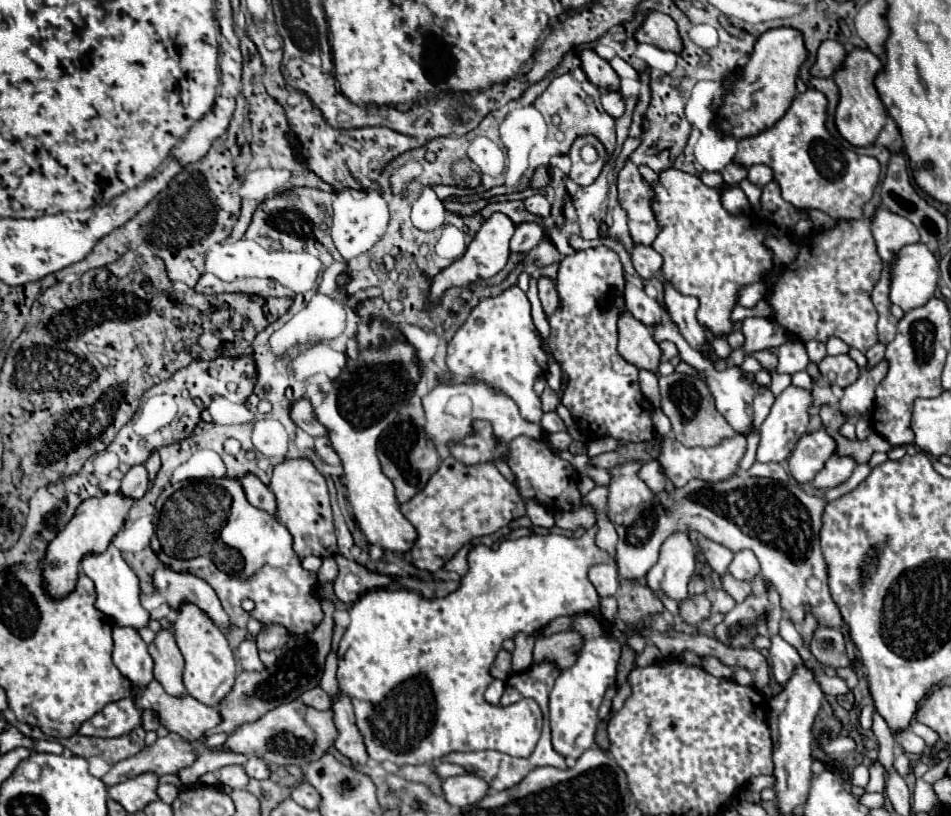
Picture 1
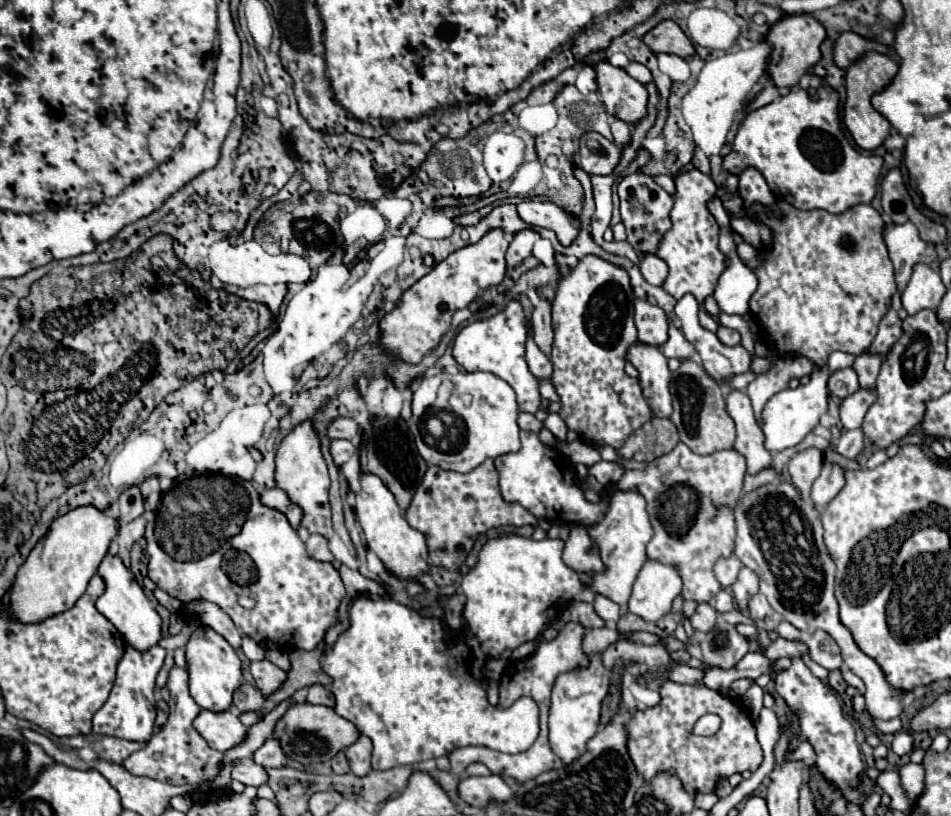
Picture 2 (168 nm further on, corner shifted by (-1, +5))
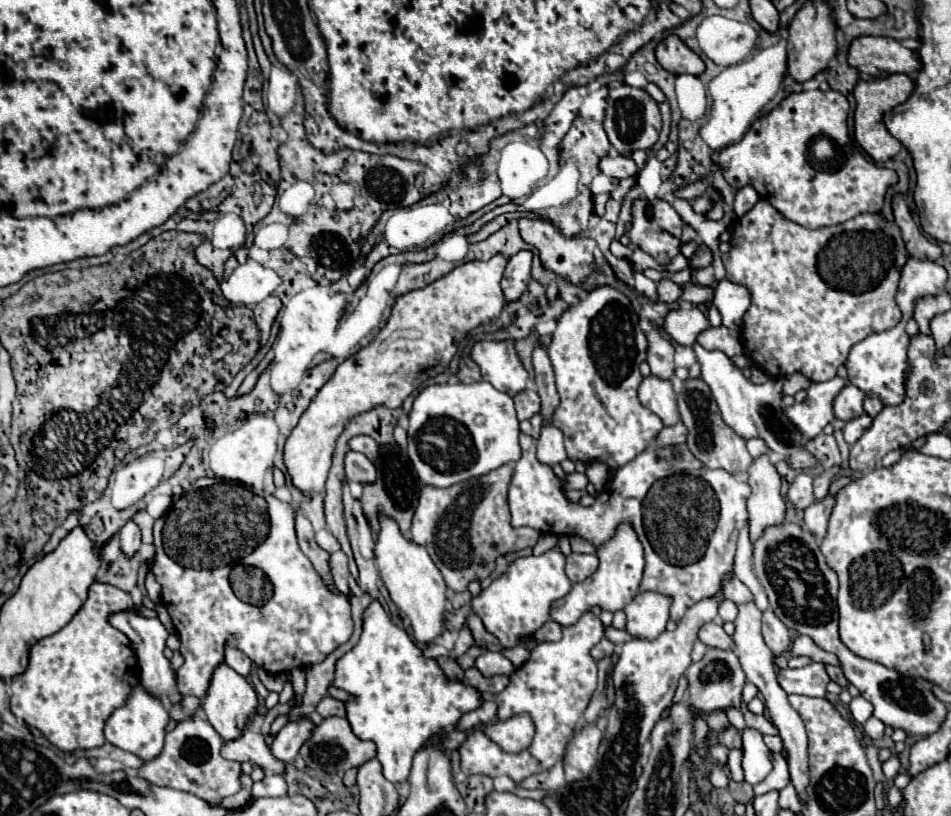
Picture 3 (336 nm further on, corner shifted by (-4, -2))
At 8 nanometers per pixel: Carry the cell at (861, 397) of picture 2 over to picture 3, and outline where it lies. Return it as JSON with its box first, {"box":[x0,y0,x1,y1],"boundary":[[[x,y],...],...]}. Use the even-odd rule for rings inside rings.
{"box":[843,413,873,445],"boundary":[[[863,413],[861,417],[855,417],[855,419],[851,419],[851,421],[847,421],[845,427],[843,427],[845,441],[847,441],[849,445],[853,445],[853,443],[861,437],[861,433],[863,433],[865,429],[869,429],[871,421],[873,421],[873,419],[871,419],[867,413]]]}

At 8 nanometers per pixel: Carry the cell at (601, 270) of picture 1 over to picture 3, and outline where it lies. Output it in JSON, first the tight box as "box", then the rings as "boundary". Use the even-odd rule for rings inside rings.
{"box":[549,285,663,469],"boundary":[[[609,285],[595,287],[585,299],[569,305],[557,319],[557,329],[549,345],[549,357],[557,377],[557,391],[561,403],[553,413],[553,425],[565,435],[565,449],[571,461],[601,461],[611,469],[619,469],[645,451],[655,435],[663,429],[661,419],[643,407],[637,399],[637,385],[641,383],[639,365],[645,361],[647,341],[639,327],[639,317],[621,291]]]}

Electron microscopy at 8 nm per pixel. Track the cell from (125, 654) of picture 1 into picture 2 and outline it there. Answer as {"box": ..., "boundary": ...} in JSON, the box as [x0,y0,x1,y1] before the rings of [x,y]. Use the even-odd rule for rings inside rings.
{"box":[94,646,166,742],"boundary":[[[132,646],[126,648],[124,658],[118,664],[118,674],[114,688],[110,692],[110,698],[106,704],[94,714],[94,732],[106,734],[122,740],[134,740],[134,742],[148,742],[152,738],[154,720],[156,720],[156,674],[162,668],[166,650],[162,646],[154,646],[146,652],[138,652]]]}

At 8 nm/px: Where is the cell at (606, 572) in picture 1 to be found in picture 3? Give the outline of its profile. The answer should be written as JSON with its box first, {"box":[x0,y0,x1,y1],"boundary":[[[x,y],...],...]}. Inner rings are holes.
{"box":[565,553,599,583],"boundary":[[[571,553],[567,557],[567,565],[565,565],[565,573],[569,577],[571,583],[579,583],[583,579],[587,579],[589,575],[595,573],[599,565],[599,559],[595,555],[587,555],[587,553]]]}

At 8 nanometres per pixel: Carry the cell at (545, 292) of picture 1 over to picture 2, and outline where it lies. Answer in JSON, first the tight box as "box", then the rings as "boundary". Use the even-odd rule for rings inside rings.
{"box":[532,300,552,358],"boundary":[[[540,300],[540,306],[532,314],[532,338],[538,348],[550,358],[552,350],[552,324],[550,324],[550,304]]]}

